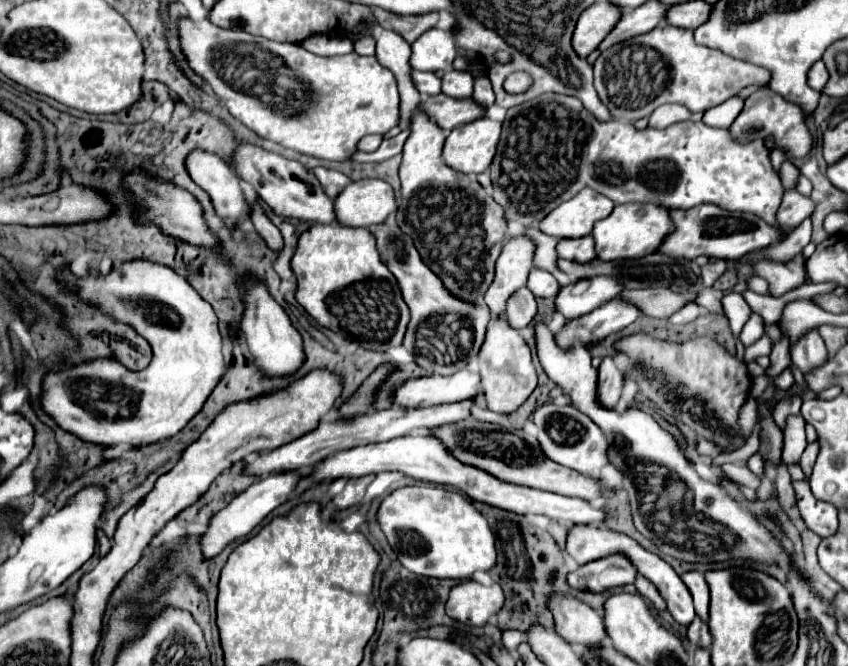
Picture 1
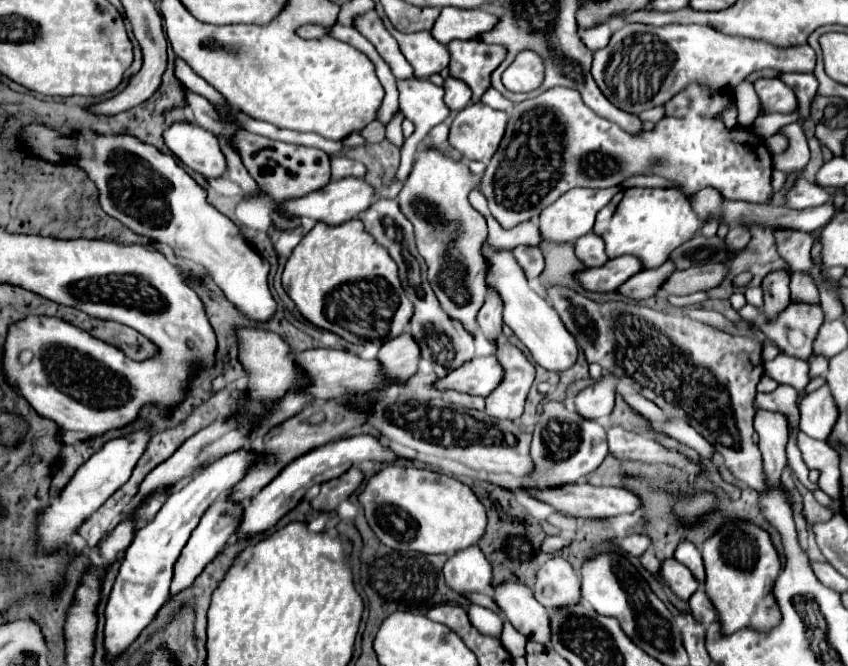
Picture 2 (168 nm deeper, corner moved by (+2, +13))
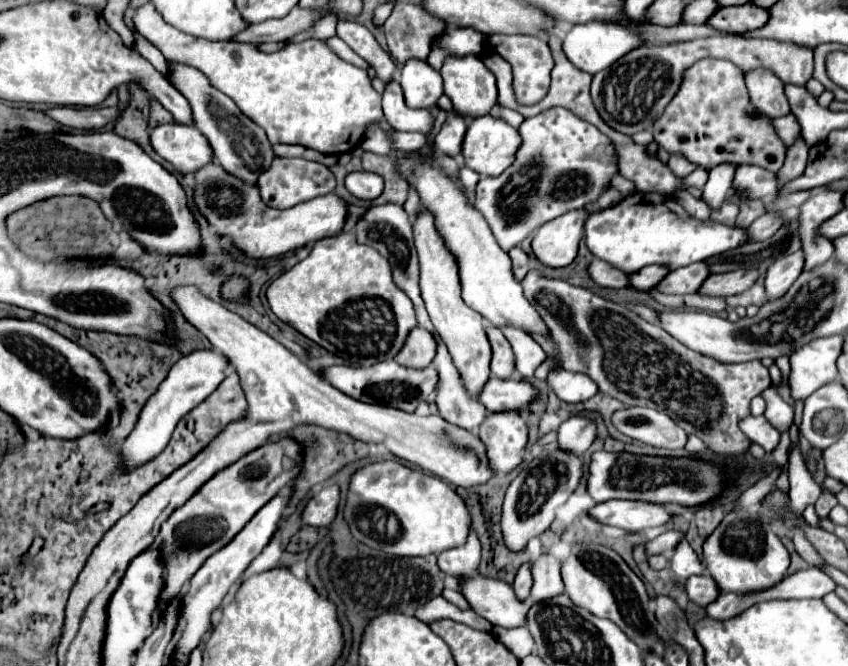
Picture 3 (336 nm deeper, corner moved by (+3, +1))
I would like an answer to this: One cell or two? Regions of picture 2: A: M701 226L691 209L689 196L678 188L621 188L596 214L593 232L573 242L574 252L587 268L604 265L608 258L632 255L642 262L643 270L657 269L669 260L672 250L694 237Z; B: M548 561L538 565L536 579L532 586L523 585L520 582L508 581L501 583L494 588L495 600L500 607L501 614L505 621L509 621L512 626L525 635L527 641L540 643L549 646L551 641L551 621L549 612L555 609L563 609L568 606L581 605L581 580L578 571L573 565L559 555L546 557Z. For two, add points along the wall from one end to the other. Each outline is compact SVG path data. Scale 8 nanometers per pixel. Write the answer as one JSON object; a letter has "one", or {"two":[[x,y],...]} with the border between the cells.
{"A":{"two":[[592,232],[603,241],[604,252],[609,257]]},"B":{"two":[[532,586],[535,598],[549,611]]}}

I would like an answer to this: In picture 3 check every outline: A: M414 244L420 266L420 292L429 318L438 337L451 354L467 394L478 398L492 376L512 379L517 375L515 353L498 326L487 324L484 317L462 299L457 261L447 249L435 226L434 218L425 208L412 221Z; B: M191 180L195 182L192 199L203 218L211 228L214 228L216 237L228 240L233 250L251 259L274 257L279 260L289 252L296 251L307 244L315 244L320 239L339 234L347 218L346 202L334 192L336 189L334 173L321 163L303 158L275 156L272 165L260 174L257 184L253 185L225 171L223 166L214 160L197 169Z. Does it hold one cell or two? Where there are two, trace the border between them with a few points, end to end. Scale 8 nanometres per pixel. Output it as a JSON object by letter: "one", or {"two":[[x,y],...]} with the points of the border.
{"A":{"two":[[486,325],[486,336],[491,348],[489,368],[492,375]]},"B":{"two":[[257,184],[261,199],[274,208],[282,209],[313,196],[334,192]]}}

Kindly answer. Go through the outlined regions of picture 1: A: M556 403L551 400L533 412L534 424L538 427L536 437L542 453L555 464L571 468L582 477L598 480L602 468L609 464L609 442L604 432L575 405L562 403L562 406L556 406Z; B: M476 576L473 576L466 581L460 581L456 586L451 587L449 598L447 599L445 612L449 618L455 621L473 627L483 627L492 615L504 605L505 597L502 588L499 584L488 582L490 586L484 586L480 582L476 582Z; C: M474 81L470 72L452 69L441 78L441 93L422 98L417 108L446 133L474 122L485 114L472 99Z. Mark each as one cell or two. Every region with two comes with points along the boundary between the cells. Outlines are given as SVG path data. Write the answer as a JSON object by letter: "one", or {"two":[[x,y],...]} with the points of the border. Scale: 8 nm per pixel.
{"A":"one","B":"one","C":{"two":[[441,93],[443,92],[450,97],[457,98],[471,97]]}}

